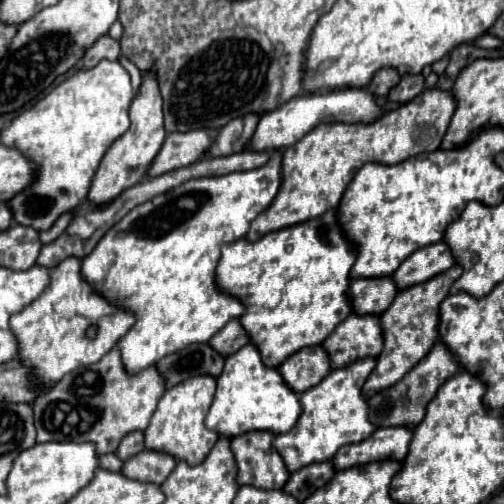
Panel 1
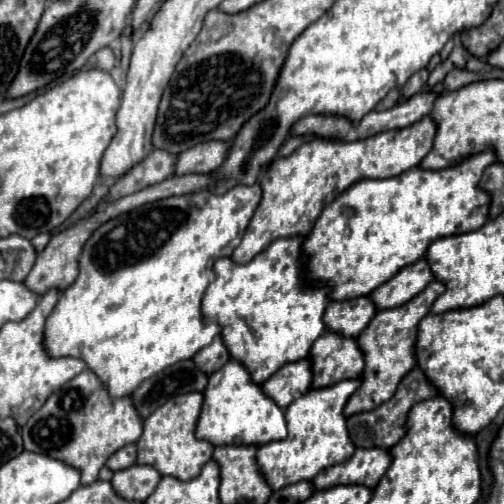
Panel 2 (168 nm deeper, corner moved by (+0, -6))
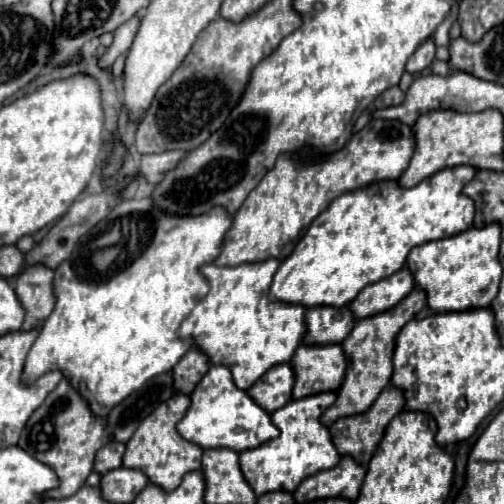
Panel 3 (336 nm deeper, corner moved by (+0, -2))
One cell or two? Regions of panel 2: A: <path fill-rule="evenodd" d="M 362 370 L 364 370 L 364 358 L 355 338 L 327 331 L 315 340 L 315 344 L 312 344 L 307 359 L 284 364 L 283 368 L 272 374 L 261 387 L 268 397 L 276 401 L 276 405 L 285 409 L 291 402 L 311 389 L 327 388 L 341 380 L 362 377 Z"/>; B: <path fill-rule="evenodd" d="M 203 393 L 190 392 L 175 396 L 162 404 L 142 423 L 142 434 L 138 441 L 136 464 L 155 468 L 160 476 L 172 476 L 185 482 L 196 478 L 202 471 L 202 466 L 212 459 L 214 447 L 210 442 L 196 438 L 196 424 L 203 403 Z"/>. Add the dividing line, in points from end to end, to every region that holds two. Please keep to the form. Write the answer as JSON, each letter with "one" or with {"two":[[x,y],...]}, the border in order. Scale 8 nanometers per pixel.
{"A":{"two":[[307,358],[311,369],[311,388]]},"B":"one"}

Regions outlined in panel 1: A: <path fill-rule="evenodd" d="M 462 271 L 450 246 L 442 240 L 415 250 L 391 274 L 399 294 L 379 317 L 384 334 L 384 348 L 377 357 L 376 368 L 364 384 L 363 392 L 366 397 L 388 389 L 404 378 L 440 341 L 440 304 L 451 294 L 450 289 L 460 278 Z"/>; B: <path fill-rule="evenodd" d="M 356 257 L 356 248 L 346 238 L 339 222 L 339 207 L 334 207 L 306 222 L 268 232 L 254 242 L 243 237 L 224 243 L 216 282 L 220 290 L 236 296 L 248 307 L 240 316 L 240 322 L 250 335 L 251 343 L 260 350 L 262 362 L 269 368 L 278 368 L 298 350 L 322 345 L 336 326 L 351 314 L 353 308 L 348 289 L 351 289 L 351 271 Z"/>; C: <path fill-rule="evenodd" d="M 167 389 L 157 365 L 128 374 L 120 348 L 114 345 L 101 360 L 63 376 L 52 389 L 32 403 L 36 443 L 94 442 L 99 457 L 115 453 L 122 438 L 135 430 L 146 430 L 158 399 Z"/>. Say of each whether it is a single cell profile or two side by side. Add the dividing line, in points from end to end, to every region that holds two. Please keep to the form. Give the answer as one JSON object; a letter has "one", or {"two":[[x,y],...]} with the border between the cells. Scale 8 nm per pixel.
{"A":{"two":[[457,263],[420,283],[414,283],[399,291]]},"B":"one","C":"one"}

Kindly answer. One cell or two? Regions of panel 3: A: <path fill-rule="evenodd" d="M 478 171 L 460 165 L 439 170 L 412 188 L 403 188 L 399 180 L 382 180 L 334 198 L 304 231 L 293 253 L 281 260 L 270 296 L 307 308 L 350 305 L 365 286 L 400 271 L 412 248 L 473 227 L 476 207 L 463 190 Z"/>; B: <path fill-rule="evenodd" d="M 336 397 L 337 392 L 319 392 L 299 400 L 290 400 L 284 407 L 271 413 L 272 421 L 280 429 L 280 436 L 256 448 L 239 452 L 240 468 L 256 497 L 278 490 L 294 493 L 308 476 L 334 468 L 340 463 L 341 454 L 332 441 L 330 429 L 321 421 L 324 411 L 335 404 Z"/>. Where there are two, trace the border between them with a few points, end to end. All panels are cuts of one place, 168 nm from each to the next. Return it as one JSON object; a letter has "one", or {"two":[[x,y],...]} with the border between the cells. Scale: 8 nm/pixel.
{"A":"one","B":"one"}

